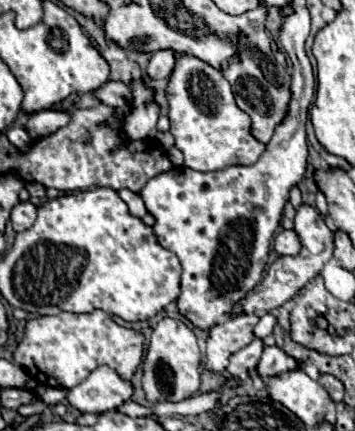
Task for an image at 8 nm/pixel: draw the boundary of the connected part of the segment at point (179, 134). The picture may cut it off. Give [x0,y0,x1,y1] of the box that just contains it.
[166,53,264,171]

